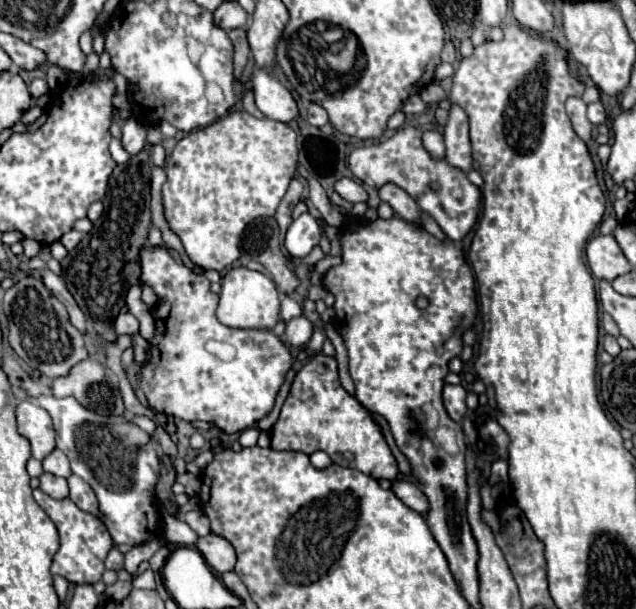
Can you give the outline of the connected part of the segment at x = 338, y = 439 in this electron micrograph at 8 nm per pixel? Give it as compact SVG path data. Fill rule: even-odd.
M317 353L297 375L295 381L291 385L289 397L281 409L281 415L277 419L277 423L271 427L271 449L275 451L303 451L307 455L311 455L313 451L325 451L333 463L341 465L341 467L351 467L357 471L367 473L373 479L389 479L395 481L399 475L399 467L397 467L397 459L393 457L385 435L381 431L381 427L373 421L371 413L353 397L349 395L341 383L339 383L339 375L337 375L337 361L335 357Z

